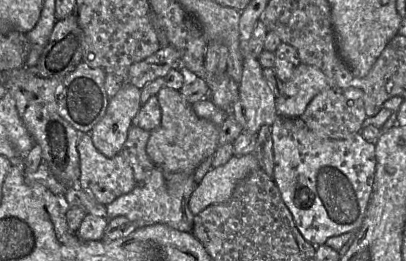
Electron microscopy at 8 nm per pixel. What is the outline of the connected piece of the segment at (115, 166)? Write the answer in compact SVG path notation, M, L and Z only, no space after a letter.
M81 133L78 141L80 178L78 185L99 203L110 204L129 193L137 182L129 161L121 154L108 158L95 147L91 133Z

